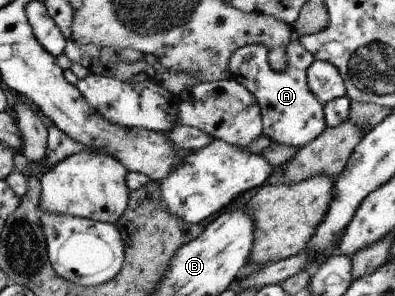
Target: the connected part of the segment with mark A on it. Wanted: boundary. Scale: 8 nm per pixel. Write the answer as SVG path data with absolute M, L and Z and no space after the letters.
M295 36L287 46L287 57L287 69L283 73L275 72L268 64L268 49L264 45L249 44L241 46L230 57L231 70L234 73L234 78L255 96L261 110L263 133L268 135L273 142L301 149L307 142L313 141L328 125L324 114L324 104L313 95L306 80L306 71L316 59L299 43Z

